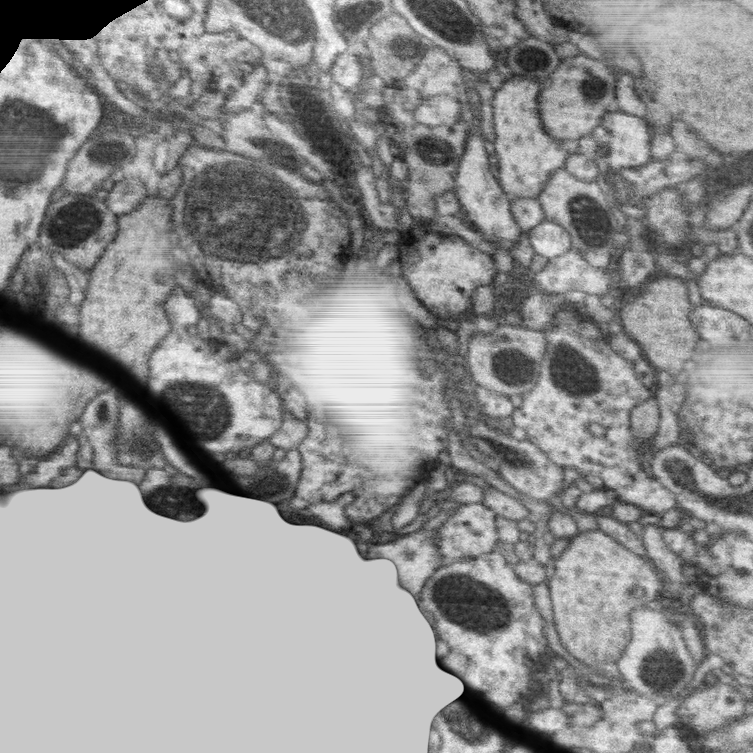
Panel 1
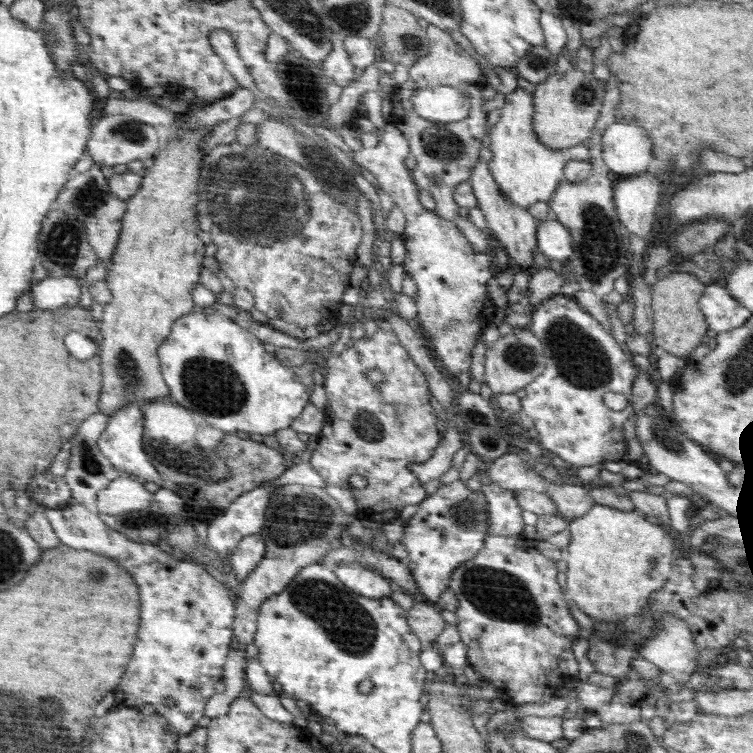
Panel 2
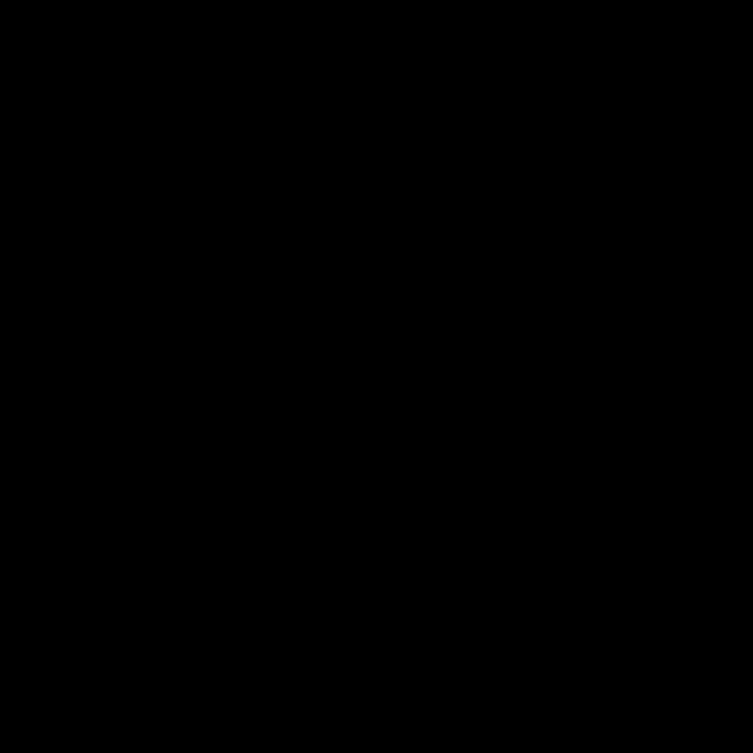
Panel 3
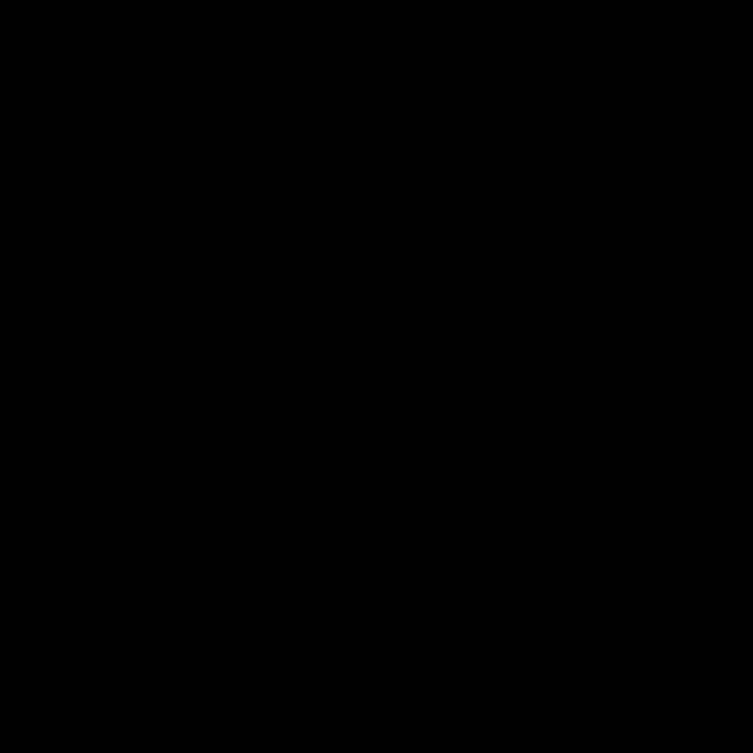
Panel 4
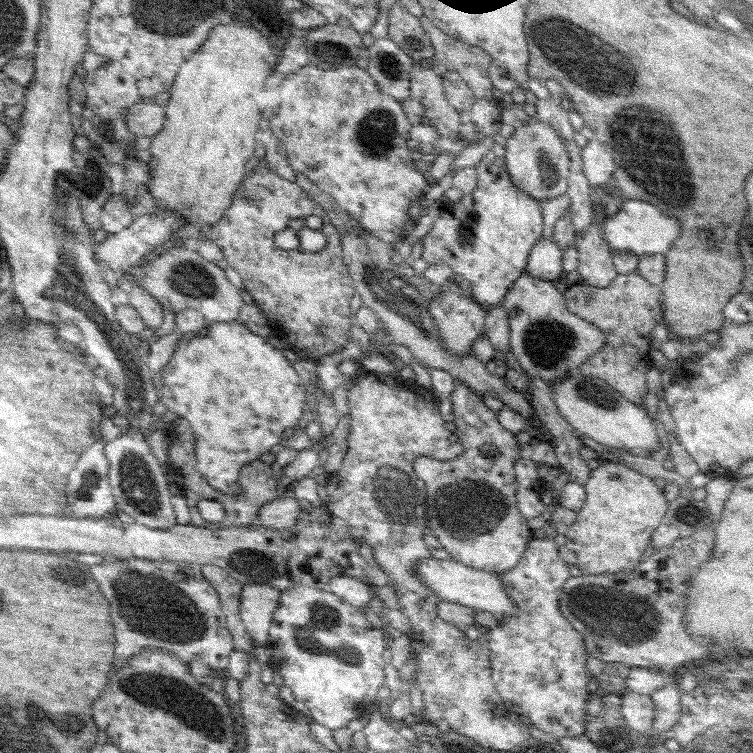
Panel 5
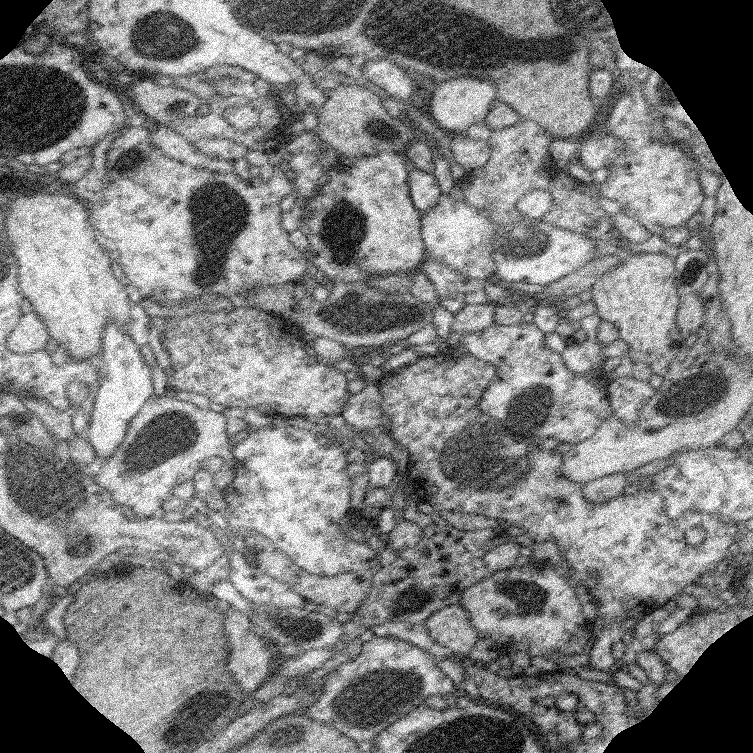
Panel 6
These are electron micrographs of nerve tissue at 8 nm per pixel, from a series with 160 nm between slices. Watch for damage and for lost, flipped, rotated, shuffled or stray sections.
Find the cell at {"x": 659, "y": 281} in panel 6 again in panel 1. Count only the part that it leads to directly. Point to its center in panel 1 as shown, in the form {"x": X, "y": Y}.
{"x": 596, "y": 586}

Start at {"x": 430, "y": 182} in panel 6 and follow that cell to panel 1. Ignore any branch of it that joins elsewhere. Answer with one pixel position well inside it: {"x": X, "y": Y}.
{"x": 548, "y": 240}

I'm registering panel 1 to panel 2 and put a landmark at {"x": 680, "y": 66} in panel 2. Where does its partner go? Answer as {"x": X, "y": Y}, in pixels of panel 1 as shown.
{"x": 677, "y": 70}

